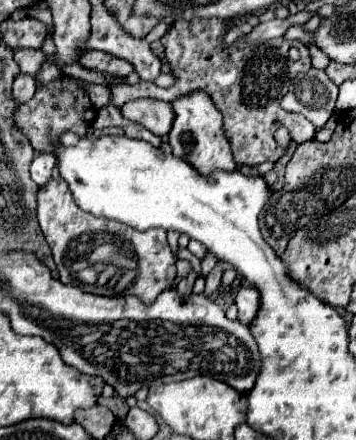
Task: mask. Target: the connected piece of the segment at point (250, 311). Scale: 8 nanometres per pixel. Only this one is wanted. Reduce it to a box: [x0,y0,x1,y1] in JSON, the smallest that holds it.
[236,285,260,323]

